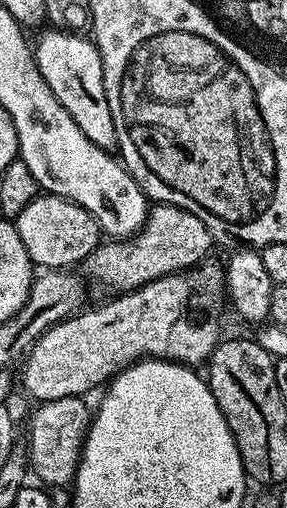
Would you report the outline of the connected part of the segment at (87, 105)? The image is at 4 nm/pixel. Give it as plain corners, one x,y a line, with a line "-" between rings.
60,31
48,32
38,39
37,47
35,43
37,70
43,75
47,87
51,87
51,91
55,91
59,103
63,103
63,107
69,112
71,119
75,119
75,123
79,123
79,131
83,131
83,135
87,135
87,139
91,139
91,143
112,150
117,144
115,123
111,115
111,107
107,107
107,95
103,87
103,63
96,44
85,35

